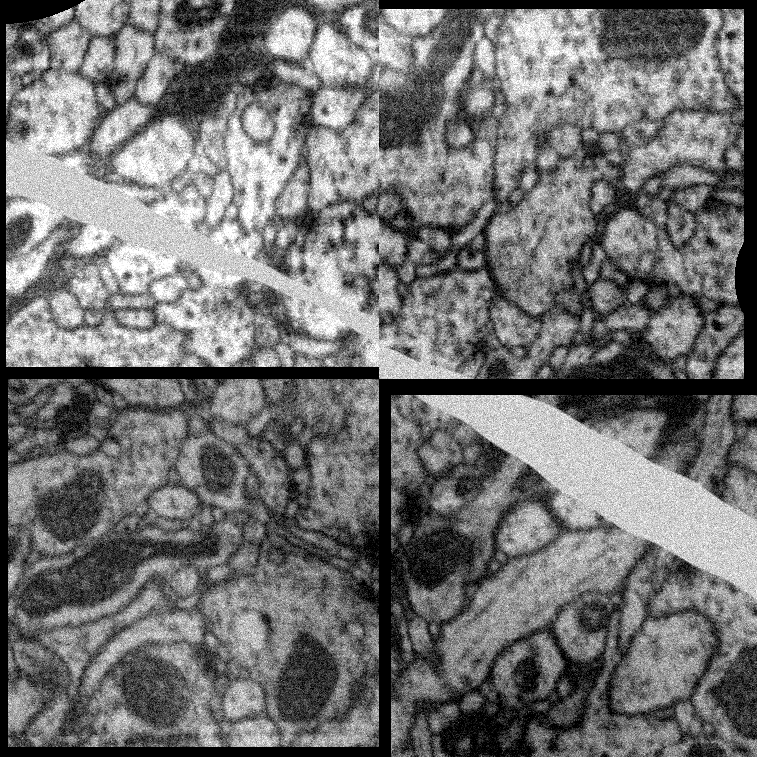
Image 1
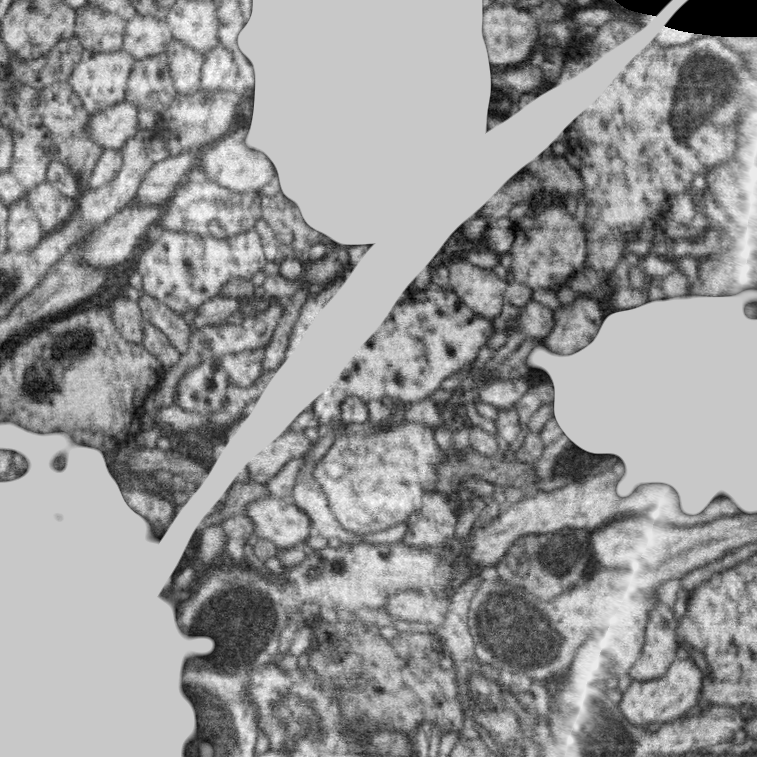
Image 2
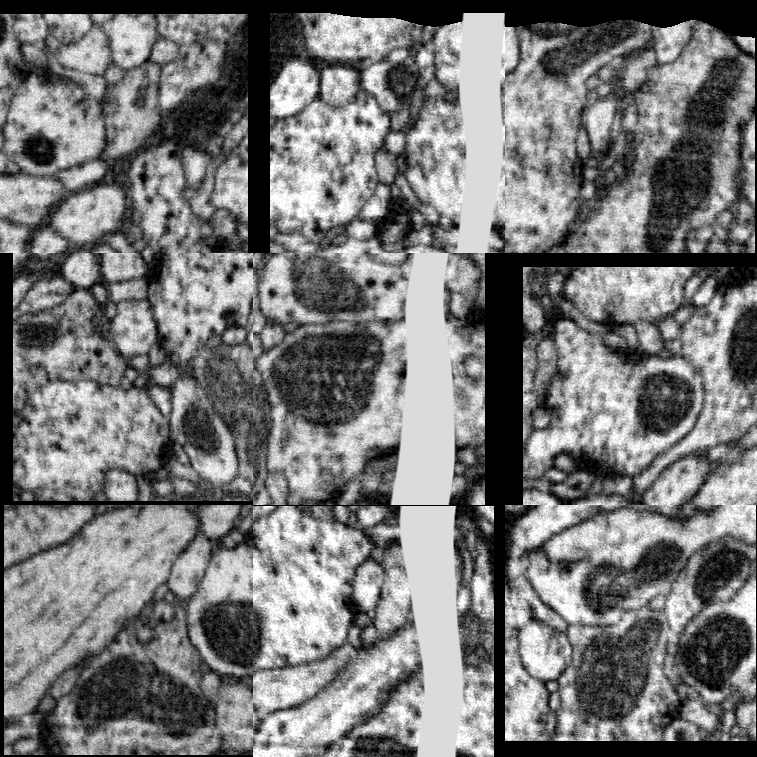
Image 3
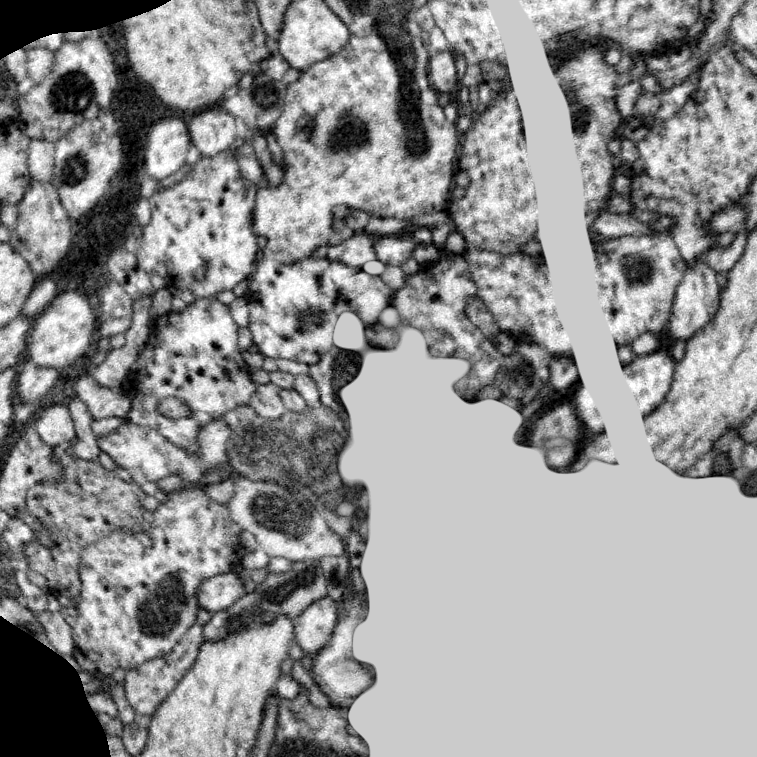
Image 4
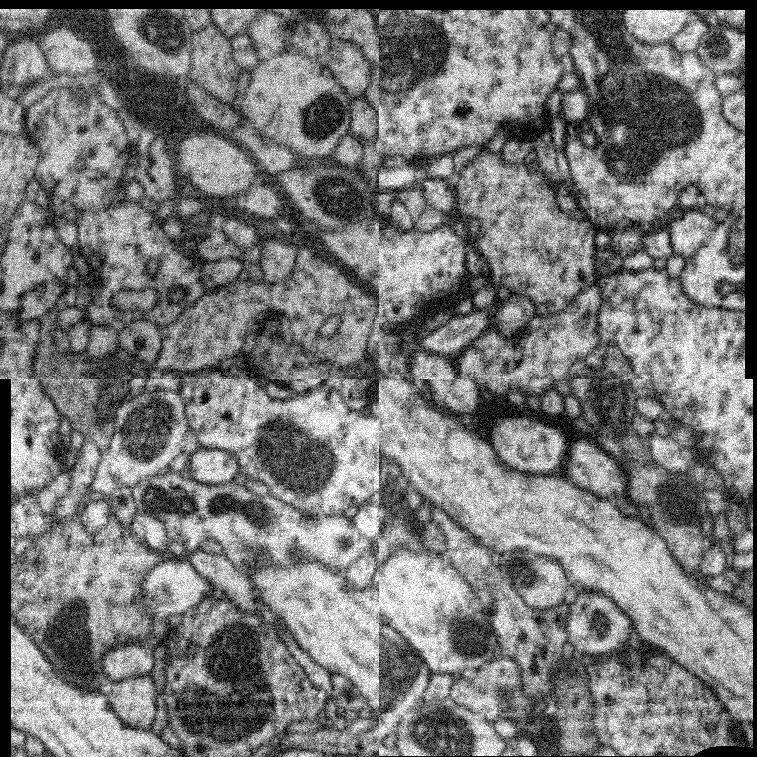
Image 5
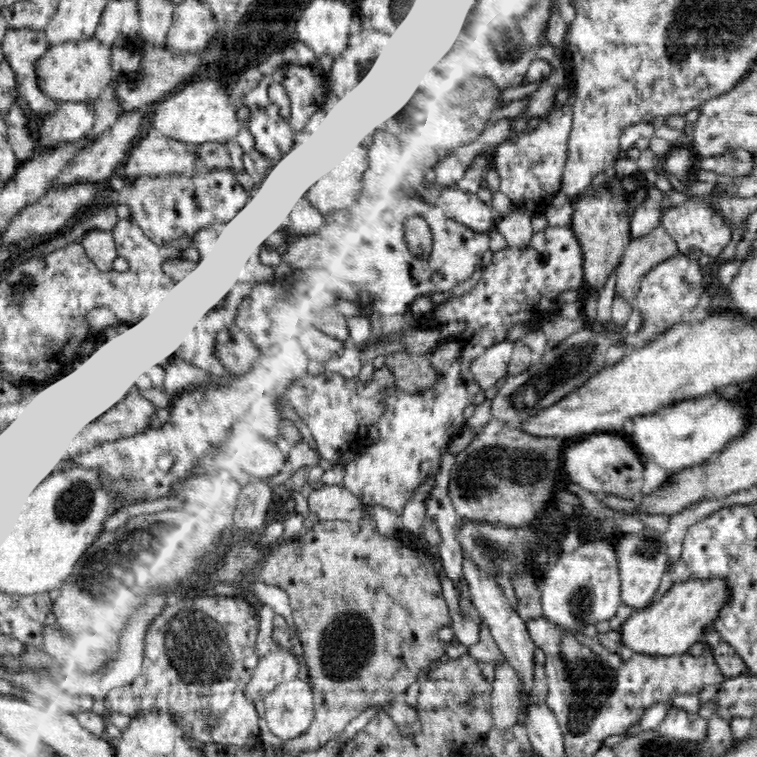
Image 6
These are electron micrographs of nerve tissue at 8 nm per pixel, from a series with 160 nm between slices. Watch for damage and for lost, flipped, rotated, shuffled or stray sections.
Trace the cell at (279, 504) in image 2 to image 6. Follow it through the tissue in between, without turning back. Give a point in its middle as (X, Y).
(260, 459)

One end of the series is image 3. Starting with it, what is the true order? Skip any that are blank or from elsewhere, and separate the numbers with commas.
3, 4, 5, 1, 6, 2

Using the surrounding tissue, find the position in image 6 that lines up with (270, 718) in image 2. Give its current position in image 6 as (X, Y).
(260, 645)

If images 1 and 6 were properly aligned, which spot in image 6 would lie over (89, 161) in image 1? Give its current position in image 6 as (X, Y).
(102, 122)

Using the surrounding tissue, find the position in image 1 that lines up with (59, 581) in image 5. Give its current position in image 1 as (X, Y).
(320, 608)

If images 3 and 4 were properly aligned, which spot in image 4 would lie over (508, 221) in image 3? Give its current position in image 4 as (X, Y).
(399, 177)

